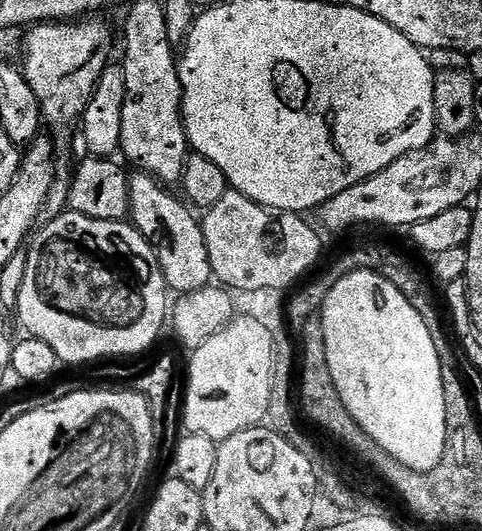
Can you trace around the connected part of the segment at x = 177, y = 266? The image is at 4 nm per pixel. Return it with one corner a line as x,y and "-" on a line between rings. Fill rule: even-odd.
143,170
133,171
128,181
128,210
131,223
155,248
158,266
169,289
183,294
206,287
213,283
214,277
210,254
206,250
203,223
195,216
197,213
172,192
175,191
169,190
155,176

